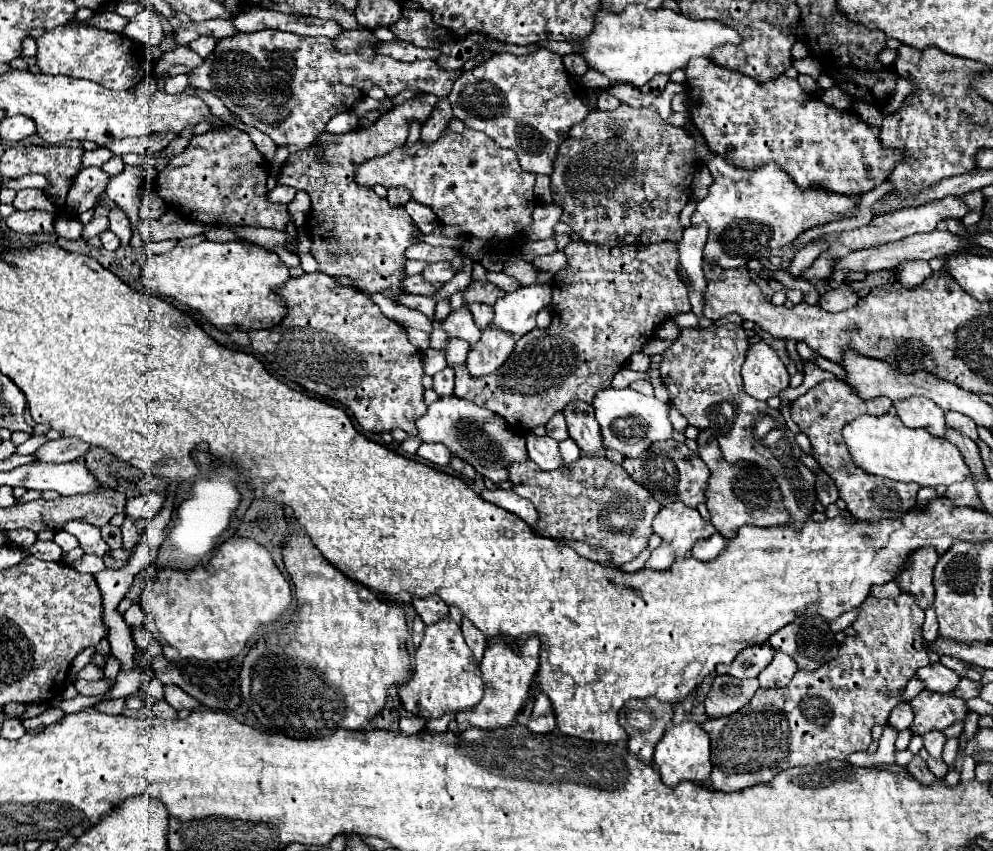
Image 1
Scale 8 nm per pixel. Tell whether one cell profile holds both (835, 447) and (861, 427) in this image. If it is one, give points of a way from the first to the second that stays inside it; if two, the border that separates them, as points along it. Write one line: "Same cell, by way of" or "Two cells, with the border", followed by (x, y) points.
Two cells, with the border (877, 416), (864, 414), (852, 420), (852, 422), (848, 422), (843, 427), (842, 436), (846, 441), (851, 460)

